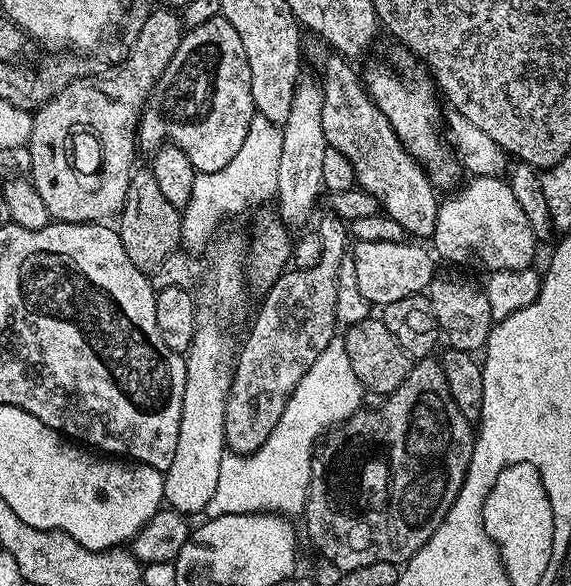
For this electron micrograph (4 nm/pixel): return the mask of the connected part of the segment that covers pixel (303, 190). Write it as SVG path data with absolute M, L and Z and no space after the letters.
M299 80L292 95L292 107L288 119L281 126L282 146L280 147L280 167L276 167L276 202L281 216L287 222L298 221L305 215L306 209L313 207L318 199L318 192L323 192L322 160L328 148L322 122L324 95L317 80Z

